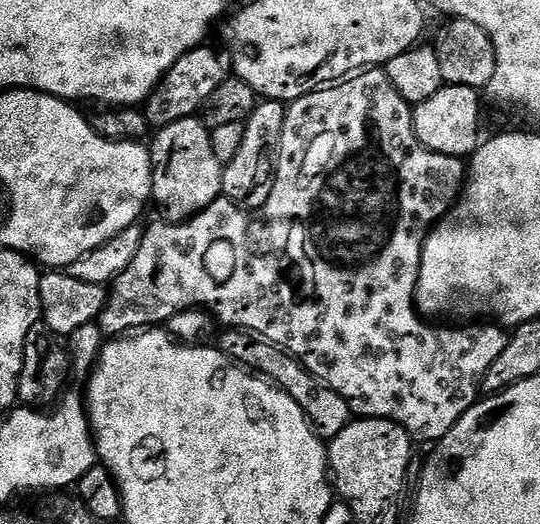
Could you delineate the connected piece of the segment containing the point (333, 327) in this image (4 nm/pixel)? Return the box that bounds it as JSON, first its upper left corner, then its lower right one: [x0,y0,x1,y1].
[98,69,508,444]

